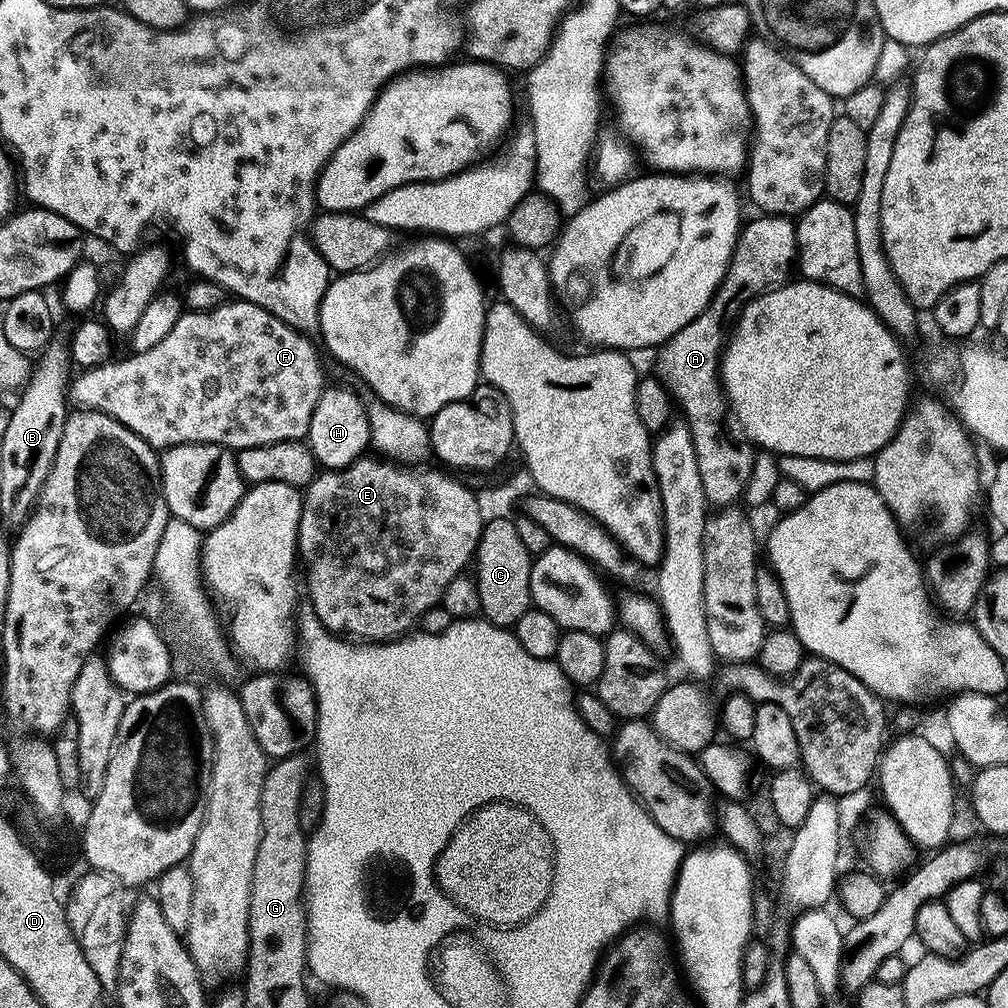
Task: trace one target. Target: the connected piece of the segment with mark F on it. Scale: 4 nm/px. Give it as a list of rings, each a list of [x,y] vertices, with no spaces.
[[[229,299],[223,304],[214,306],[205,312],[181,311],[174,326],[162,342],[150,346],[145,352],[132,352],[125,360],[113,359],[111,362],[99,364],[94,368],[81,371],[80,377],[73,379],[70,384],[70,400],[73,405],[89,412],[105,412],[110,418],[122,422],[138,438],[142,438],[151,448],[163,450],[179,444],[220,444],[223,448],[239,450],[248,447],[264,447],[272,443],[284,443],[287,440],[303,441],[310,430],[310,418],[314,418],[314,406],[318,406],[318,398],[326,387],[324,368],[316,357],[316,348],[311,344],[305,333],[292,328],[282,318],[274,318],[270,310],[262,306],[254,306],[254,302]]]

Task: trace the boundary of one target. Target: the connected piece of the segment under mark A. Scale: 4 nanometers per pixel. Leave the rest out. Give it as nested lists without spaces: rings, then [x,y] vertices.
[[[756,214],[749,224],[747,221],[741,227],[726,274],[706,310],[702,310],[694,322],[686,322],[686,326],[682,326],[682,330],[678,330],[678,334],[671,336],[665,344],[659,345],[655,353],[655,371],[660,381],[668,387],[675,407],[684,411],[682,420],[688,425],[690,438],[694,442],[698,474],[702,474],[702,490],[709,505],[716,510],[739,501],[736,499],[747,490],[752,480],[758,455],[752,441],[736,420],[728,397],[724,395],[724,385],[720,383],[720,358],[726,343],[724,323],[728,315],[730,320],[734,309],[741,302],[789,283],[791,276],[788,275],[792,270],[794,272],[796,263],[796,224],[793,219],[788,216]]]

